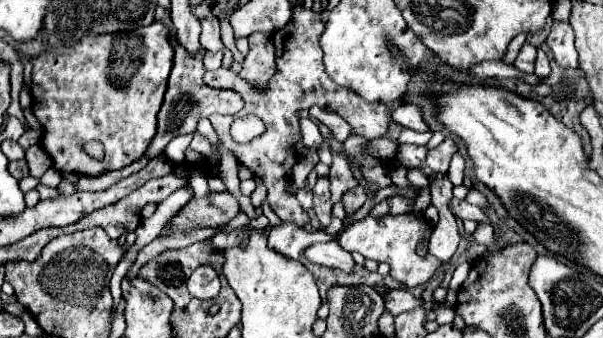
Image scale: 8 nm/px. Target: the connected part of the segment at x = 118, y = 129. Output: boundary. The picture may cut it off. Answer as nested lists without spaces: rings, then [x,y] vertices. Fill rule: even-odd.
[[[151,23],[135,31],[111,33],[111,35],[85,35],[71,47],[53,47],[43,55],[31,59],[33,65],[33,105],[31,111],[43,127],[41,149],[51,157],[57,171],[79,173],[87,177],[99,177],[107,171],[123,169],[141,159],[151,145],[157,131],[157,113],[163,103],[167,77],[173,65],[173,51],[169,43],[169,29],[161,23]],[[89,141],[103,143],[105,157],[93,159],[85,153],[83,145]]]

